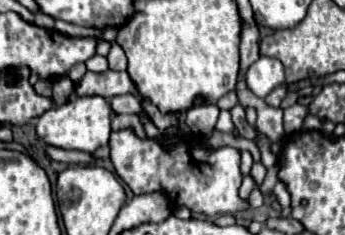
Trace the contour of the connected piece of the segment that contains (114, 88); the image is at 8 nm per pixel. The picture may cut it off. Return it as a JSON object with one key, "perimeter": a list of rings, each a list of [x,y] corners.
{"perimeter":[[[107,70],[105,74],[87,72],[81,84],[75,88],[75,96],[103,96],[111,100],[117,94],[137,96],[137,88],[133,88],[133,82],[129,80],[127,72],[113,72],[113,70]]]}

